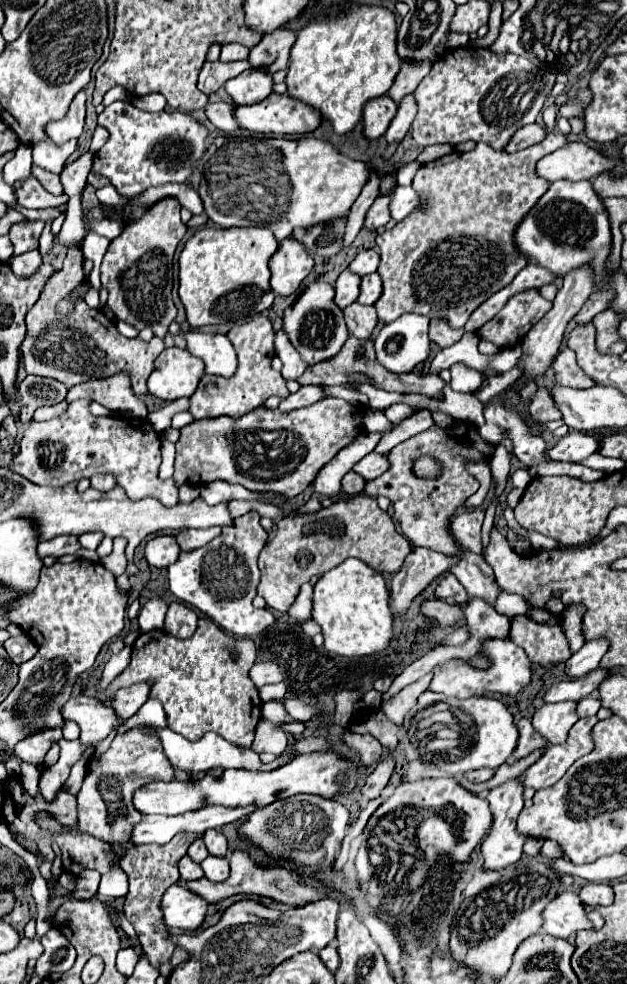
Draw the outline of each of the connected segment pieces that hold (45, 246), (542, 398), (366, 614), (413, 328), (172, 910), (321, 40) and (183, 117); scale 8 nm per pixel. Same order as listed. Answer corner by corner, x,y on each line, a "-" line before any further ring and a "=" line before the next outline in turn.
46,221
46,227
42,231
42,237
40,237
40,253
46,255
50,249
52,249
52,243
54,243
54,235
52,235
52,221
=
538,389
530,403
530,417
542,425
546,425
552,419
562,419
562,413
558,413
554,397
550,389
=
350,559
344,561
342,565
334,567
332,571
324,573
320,581
314,587
314,611
312,617
316,623
322,625
322,635
324,635
324,647
330,653
342,655
342,657
362,657
362,655
372,655
378,651
384,651
392,637
394,637
394,615
390,611
390,593
386,589
384,577
362,563
360,559
=
406,313
392,323
386,323
378,337
378,363
392,373
410,373
430,353
428,319
424,315
=
172,885
162,897
164,921
170,929
196,931
202,927
208,903
182,885
=
348,5
336,7
332,13
322,15
322,19
310,21
300,33
290,53
290,69
288,69
288,95
296,97
312,107
316,107
324,119
328,119
336,133
344,135
354,129
354,125
362,119
364,105
388,93
394,83
394,77
400,69
400,57
396,53
396,35
398,25
392,11
378,5
=
116,101
98,115
98,125
108,129
110,139
94,155
92,171
106,177
126,201
148,187
186,183
192,177
194,165
208,149
208,129
192,115
178,109
146,113
128,101

